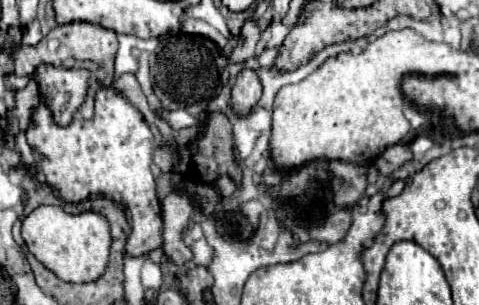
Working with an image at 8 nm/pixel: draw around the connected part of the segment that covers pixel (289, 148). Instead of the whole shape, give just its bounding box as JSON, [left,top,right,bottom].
[272,29,460,171]

